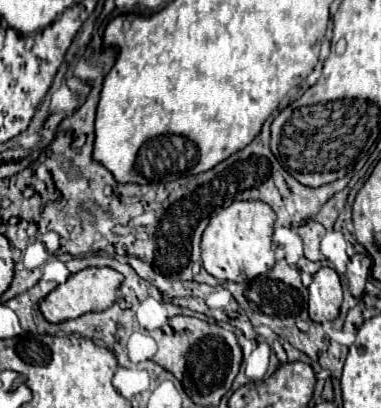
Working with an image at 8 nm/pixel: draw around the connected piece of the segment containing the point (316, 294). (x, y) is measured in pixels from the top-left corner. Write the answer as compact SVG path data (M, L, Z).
M323 266L309 286L309 316L313 322L327 322L339 316L343 304L343 290L339 274Z

